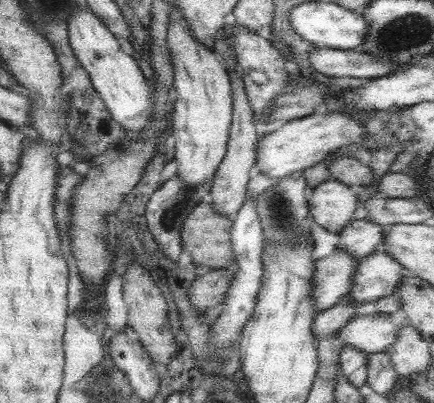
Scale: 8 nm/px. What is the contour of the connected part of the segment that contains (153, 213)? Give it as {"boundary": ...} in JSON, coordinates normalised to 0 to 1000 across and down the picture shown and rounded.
{"boundary":[[[408,432],[392,444],[371,454],[366,464],[341,489],[329,516],[332,551],[336,551],[336,571],[350,583],[355,600],[364,603],[369,628],[387,648],[406,653],[410,638],[419,630],[419,600],[415,598],[415,571],[419,546],[438,526],[440,516],[454,511],[461,491],[479,484],[486,449],[449,457],[447,462],[429,462],[408,439]]]}

